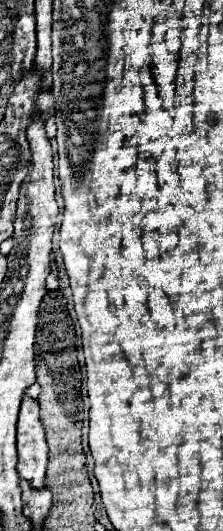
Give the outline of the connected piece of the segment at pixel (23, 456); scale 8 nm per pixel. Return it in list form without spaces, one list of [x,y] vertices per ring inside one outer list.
[[[23,397],[17,421],[17,473],[33,487],[45,485],[47,469],[47,441],[43,423],[39,419],[39,405],[31,397]]]

